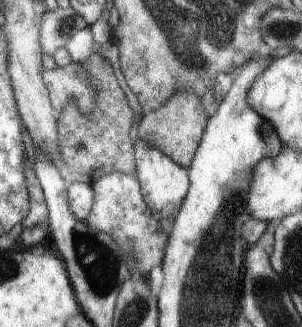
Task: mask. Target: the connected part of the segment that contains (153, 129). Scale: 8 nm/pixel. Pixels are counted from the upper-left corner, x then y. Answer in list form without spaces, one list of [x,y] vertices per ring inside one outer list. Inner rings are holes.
[[[177,91],[169,97],[169,101],[165,101],[165,105],[161,105],[159,109],[155,109],[139,119],[137,137],[139,137],[139,141],[145,141],[145,145],[159,149],[161,153],[165,153],[165,157],[171,157],[175,163],[179,163],[181,167],[187,169],[201,143],[207,121],[209,121],[209,117],[203,109],[201,97],[197,97],[197,93]]]

